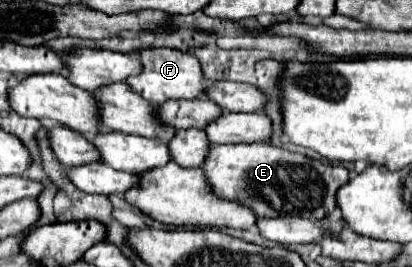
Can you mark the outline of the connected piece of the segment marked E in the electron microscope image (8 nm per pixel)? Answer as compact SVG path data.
M210 145L206 163L202 165L214 193L250 205L258 217L306 217L324 219L332 213L336 203L336 193L344 187L350 177L348 169L342 165L326 165L314 161L302 153L290 153L272 145Z

